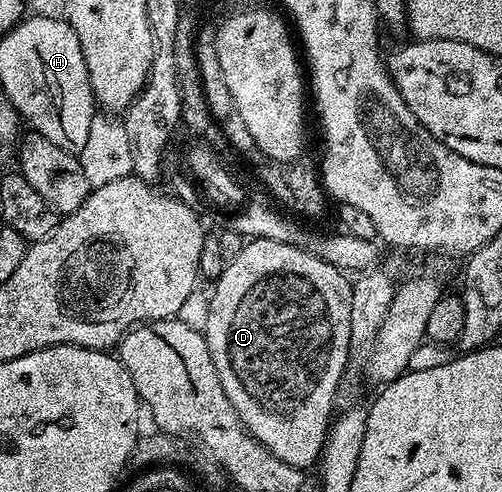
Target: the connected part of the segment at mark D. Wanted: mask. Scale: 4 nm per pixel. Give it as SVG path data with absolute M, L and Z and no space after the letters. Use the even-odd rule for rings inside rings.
M256 237L254 240L244 241L241 252L237 252L235 258L230 259L224 265L219 278L214 279L215 291L210 291L209 322L205 331L205 337L209 344L209 356L213 356L213 364L217 368L217 376L221 380L221 388L229 400L229 404L235 406L237 416L243 422L243 428L273 456L285 460L285 464L300 468L313 467L320 461L323 446L326 444L329 427L333 421L331 409L336 409L339 387L344 381L343 373L347 370L349 355L351 353L351 341L349 340L349 308L351 307L352 283L347 280L348 275L338 270L333 264L325 264L317 256L309 256L289 244L274 242L268 238Z

